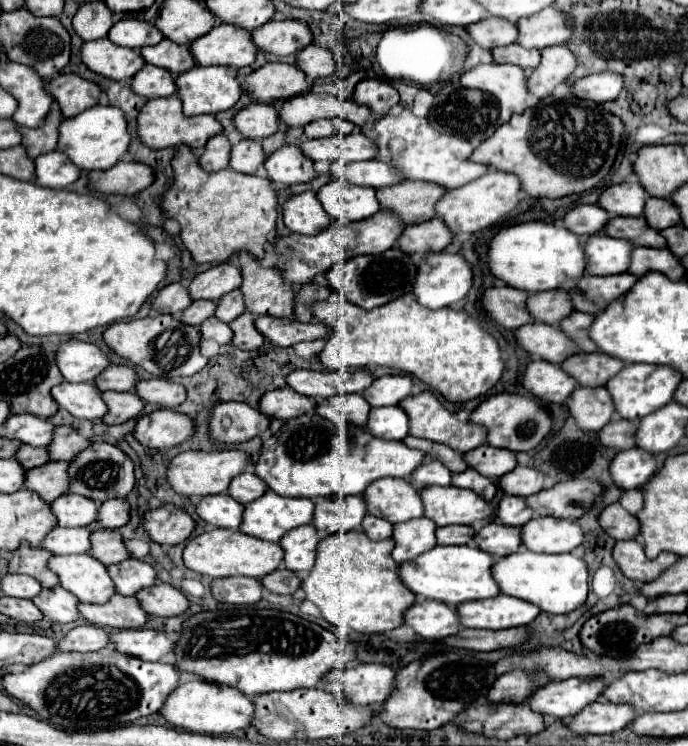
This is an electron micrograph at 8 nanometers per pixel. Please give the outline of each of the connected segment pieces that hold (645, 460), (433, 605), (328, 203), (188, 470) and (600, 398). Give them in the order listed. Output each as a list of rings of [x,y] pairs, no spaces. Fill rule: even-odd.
[[[639,448],[623,450],[613,458],[609,474],[615,486],[621,490],[641,488],[655,474],[655,458]]]
[[[423,600],[409,606],[403,614],[403,622],[425,640],[441,640],[461,630],[455,608],[437,600]]]
[[[345,178],[331,180],[317,190],[323,210],[333,220],[363,220],[379,212],[375,188],[349,184]]]
[[[215,450],[215,452],[181,452],[167,466],[167,482],[173,492],[181,496],[207,496],[207,494],[223,494],[231,478],[243,472],[249,456],[241,450]]]
[[[577,386],[567,402],[569,414],[575,418],[577,426],[585,432],[599,432],[615,414],[609,392],[599,388]]]

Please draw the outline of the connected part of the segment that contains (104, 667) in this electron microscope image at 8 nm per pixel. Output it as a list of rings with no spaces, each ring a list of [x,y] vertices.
[[[103,648],[91,654],[51,654],[49,658],[27,666],[23,672],[9,672],[3,676],[3,692],[15,698],[17,702],[29,706],[35,710],[43,720],[49,724],[61,728],[61,730],[103,730],[103,728],[113,728],[131,724],[137,718],[149,716],[163,706],[163,698],[175,690],[179,678],[179,670],[173,664],[165,662],[145,662],[135,656],[119,654],[117,650]]]

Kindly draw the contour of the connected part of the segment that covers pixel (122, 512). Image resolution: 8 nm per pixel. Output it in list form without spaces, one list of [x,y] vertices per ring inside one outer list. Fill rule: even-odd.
[[[107,500],[97,510],[97,524],[107,530],[121,528],[129,522],[129,504],[127,500]]]

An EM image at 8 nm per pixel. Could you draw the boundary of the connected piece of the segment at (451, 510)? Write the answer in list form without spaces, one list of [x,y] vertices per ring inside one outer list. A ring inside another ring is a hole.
[[[427,486],[421,492],[425,518],[437,526],[449,524],[471,524],[475,520],[489,518],[493,508],[489,502],[479,498],[473,490],[455,486]]]

